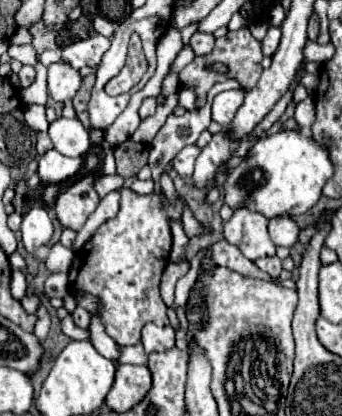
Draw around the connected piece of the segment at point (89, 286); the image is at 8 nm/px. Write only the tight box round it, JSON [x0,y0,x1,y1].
[70,188,182,344]

